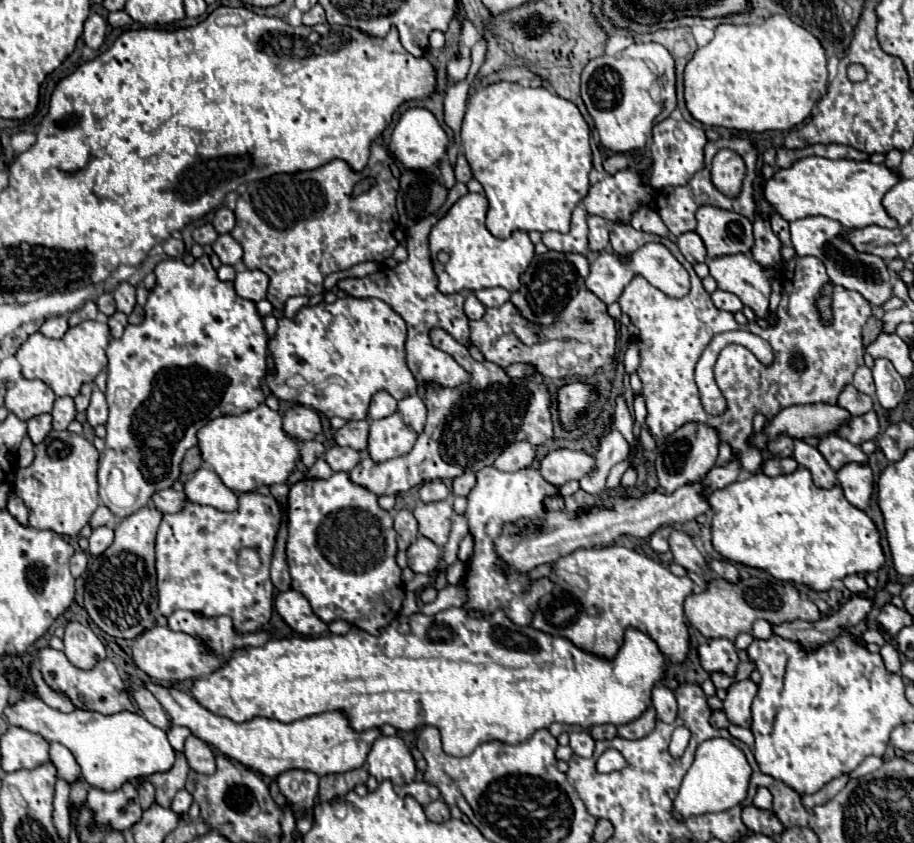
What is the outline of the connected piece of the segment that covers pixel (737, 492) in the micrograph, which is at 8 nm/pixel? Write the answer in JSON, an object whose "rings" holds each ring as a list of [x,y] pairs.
{"rings":[[[796,468],[792,474],[780,474],[770,478],[762,472],[752,474],[746,480],[736,480],[730,486],[716,490],[710,496],[714,510],[712,518],[712,544],[730,562],[762,568],[774,578],[784,582],[802,582],[814,590],[830,590],[836,578],[850,574],[876,572],[884,564],[884,552],[880,546],[880,532],[874,520],[860,508],[852,506],[836,484],[830,490],[818,488],[806,468]]]}

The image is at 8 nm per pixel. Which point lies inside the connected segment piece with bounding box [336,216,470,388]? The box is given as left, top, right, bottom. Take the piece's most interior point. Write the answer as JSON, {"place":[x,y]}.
{"place":[410,288]}

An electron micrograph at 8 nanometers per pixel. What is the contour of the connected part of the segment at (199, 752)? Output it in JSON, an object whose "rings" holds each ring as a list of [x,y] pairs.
{"rings":[[[188,736],[186,748],[184,748],[184,756],[186,756],[190,768],[196,770],[196,772],[212,774],[216,770],[212,748],[204,740],[200,740],[196,736]]]}

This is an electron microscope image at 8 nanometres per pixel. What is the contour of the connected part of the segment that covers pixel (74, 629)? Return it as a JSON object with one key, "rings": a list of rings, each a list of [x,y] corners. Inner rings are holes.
{"rings":[[[68,622],[66,624],[66,634],[64,634],[64,654],[68,660],[82,668],[88,670],[96,666],[96,662],[106,658],[104,644],[98,640],[98,636],[84,624],[80,622]]]}

